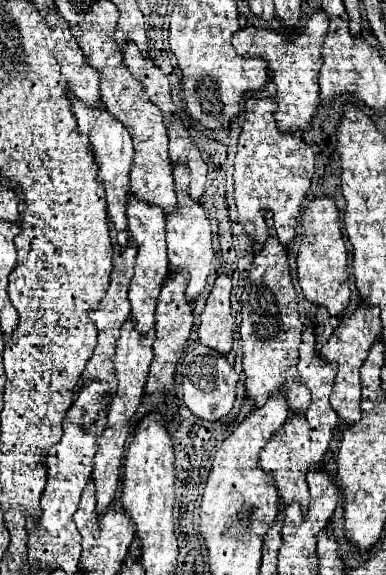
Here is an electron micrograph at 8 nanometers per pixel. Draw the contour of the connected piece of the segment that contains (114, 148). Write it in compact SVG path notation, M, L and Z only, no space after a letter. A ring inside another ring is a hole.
M72 97L72 111L78 119L78 131L86 133L90 139L90 147L94 151L94 159L98 165L96 179L102 183L106 191L106 203L108 203L108 217L114 223L114 229L118 229L118 245L126 247L128 243L128 219L126 219L126 207L128 207L128 183L130 183L130 169L132 169L132 159L134 159L134 147L130 133L126 127L116 121L104 107L86 107L82 101Z

